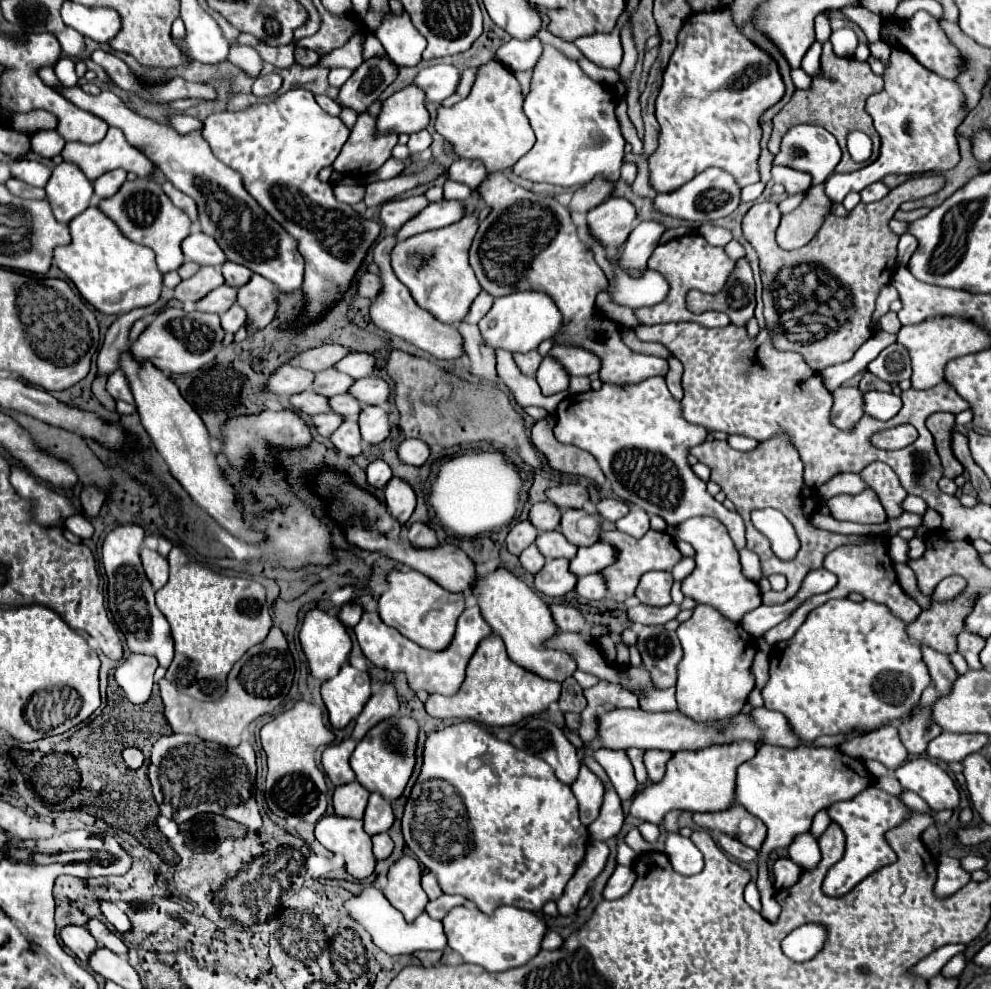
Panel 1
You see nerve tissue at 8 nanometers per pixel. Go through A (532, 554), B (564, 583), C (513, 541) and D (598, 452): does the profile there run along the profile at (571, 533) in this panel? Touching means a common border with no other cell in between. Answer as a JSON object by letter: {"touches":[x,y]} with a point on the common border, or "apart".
{"A":"apart","B":"apart","C":"apart","D":"apart"}

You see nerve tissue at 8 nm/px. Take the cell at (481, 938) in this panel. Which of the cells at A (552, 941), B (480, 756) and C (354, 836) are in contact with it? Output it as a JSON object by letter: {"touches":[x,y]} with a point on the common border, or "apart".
{"A":{"touches":[543,938]},"B":{"touches":[507,905]},"C":"apart"}

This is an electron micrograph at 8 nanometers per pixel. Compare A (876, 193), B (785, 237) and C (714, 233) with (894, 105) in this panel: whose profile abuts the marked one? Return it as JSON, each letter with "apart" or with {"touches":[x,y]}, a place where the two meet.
{"A":{"touches":[869,185]},"B":{"touches":[826,194]},"C":"apart"}

